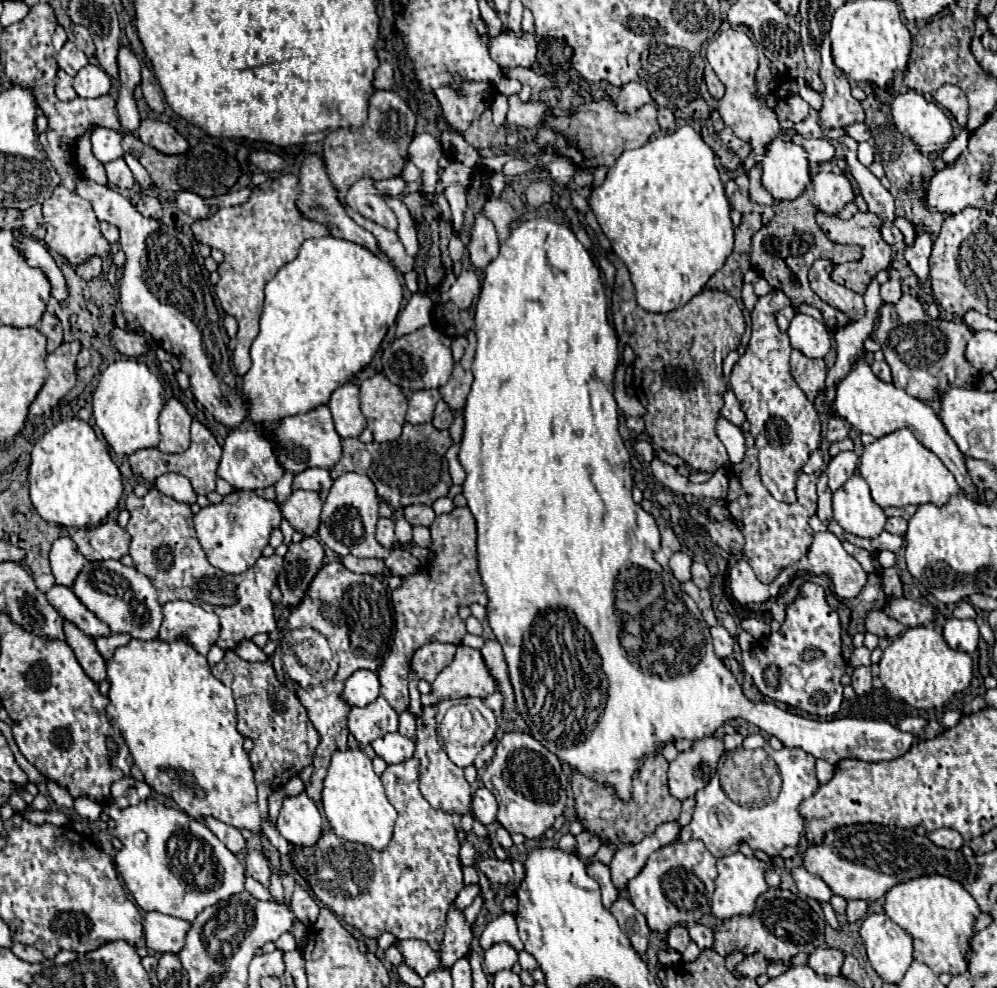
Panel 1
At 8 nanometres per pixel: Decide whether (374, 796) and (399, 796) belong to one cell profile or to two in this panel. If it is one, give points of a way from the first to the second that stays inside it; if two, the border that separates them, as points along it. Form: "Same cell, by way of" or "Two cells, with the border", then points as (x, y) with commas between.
Two cells, with the border (337, 836), (344, 840), (365, 844), (367, 847), (374, 848), (375, 851), (382, 851), (388, 846), (392, 839), (397, 810), (390, 804), (380, 777)

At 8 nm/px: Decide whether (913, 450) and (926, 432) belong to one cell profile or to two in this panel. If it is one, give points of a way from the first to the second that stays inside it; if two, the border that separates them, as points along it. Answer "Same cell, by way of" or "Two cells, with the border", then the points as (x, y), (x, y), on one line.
Two cells, with the border (876, 439), (886, 436), (890, 432), (895, 432), (900, 428), (908, 428), (916, 437), (916, 440), (936, 454), (948, 470)

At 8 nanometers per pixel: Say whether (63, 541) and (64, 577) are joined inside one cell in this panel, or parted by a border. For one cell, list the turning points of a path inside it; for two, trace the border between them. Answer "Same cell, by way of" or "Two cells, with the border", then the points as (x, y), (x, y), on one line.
Same cell, by way of (64, 559)

